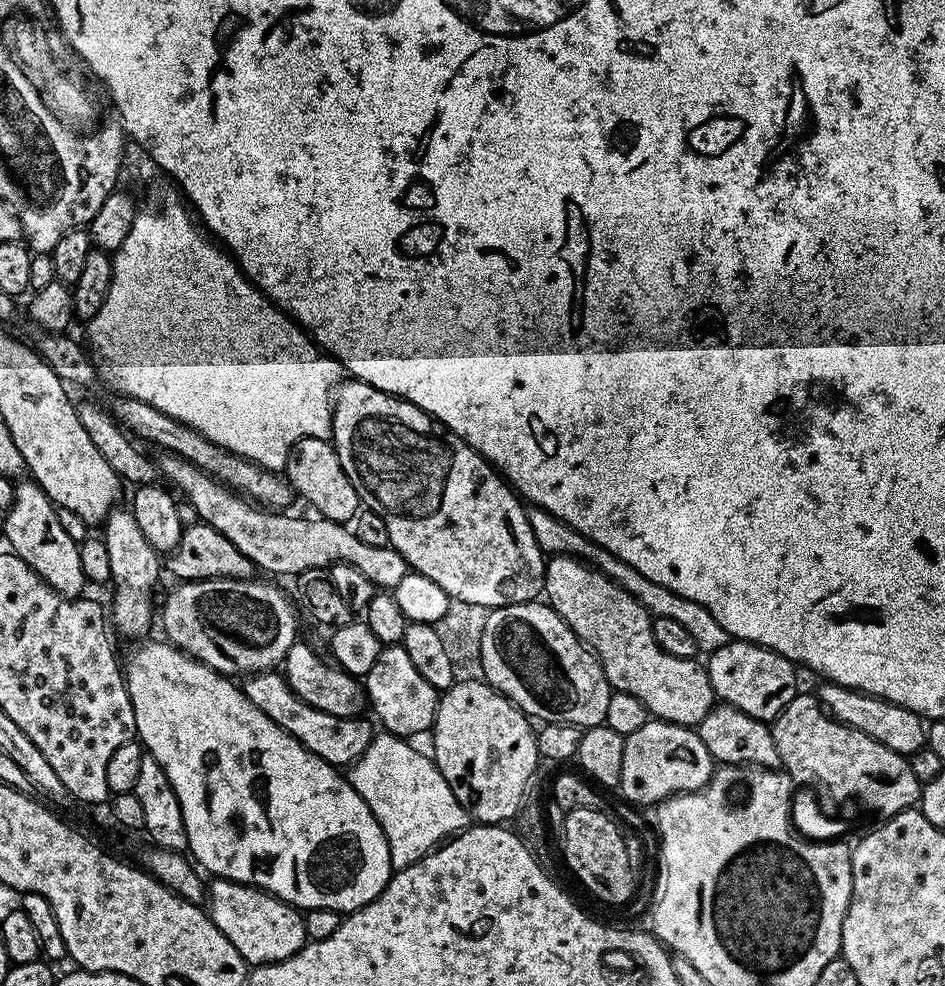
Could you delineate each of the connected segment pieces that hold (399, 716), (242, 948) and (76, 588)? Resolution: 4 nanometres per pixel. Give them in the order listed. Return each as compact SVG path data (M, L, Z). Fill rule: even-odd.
M402 646L381 647L378 662L369 670L366 677L366 700L376 711L375 719L380 719L379 727L393 736L413 738L419 732L427 733L436 720L438 689L430 686L418 670L414 670L414 662L410 662L410 654Z
M219 878L211 881L210 900L211 896L210 915L214 926L218 926L218 930L230 938L234 950L238 950L238 954L242 954L249 965L282 962L304 948L308 940L304 916L285 900L270 896L261 888L253 888L251 884Z
M24 478L16 484L16 493L12 499L12 506L3 517L4 536L8 539L7 547L26 566L30 566L44 579L49 586L63 596L79 597L86 587L82 558L78 541L70 538L66 530L58 523L56 505L50 497L36 485L35 480Z

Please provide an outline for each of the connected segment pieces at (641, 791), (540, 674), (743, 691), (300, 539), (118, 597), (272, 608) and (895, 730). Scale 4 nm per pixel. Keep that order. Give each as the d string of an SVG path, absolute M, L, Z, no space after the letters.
M649 718L646 726L624 737L618 792L632 803L629 805L655 806L662 800L669 800L671 796L704 788L710 782L713 771L712 755L706 746L702 746L699 731L682 724L667 724L664 720Z
M539 599L489 611L486 630L482 630L482 670L483 679L511 700L525 716L540 719L544 724L572 724L581 730L604 724L606 706L614 691L592 649L572 633L570 626L566 626L564 619L548 603Z
M729 639L726 646L710 653L706 667L710 686L716 691L717 701L750 714L750 718L771 722L778 714L782 714L782 710L798 695L797 665L760 644Z
M164 452L161 457L158 460L161 477L165 481L170 480L184 494L185 498L192 503L193 510L200 515L197 517L203 523L214 526L214 530L218 530L218 534L222 534L222 538L230 538L230 542L234 542L234 546L238 546L238 550L242 550L242 554L246 554L246 558L250 558L252 565L259 571L261 568L262 571L273 572L276 576L294 578L298 574L302 574L302 570L327 569L334 564L349 564L362 570L362 574L366 574L366 578L370 578L370 582L376 585L377 589L394 590L398 586L398 582L402 582L402 578L406 578L406 574L410 570L406 558L402 558L402 554L398 554L396 548L370 546L366 542L360 541L358 534L354 534L347 523L323 518L307 520L304 516L284 516L288 514L280 510L269 510L264 506L257 506L253 501L237 494L227 484L221 484L219 480L208 476L198 466L186 462L186 458L176 456L173 452Z
M124 506L113 508L107 520L102 525L102 539L106 546L106 554L110 557L110 581L111 587L116 587L116 593L112 596L112 608L110 604L110 620L124 636L144 636L152 628L152 591L156 588L156 583L160 580L160 568L162 572L162 556L156 551L150 542L146 542L146 534L142 534L142 529L138 527L138 522L134 519L131 510Z
M256 579L177 583L164 604L167 643L229 678L244 678L283 665L284 655L298 640L297 609L289 593L287 596L278 585Z
M824 682L821 685L818 699L833 720L850 725L854 730L882 742L882 746L894 750L905 758L912 757L915 752L926 747L928 742L926 720L914 710L903 708L889 700L879 700L878 697L865 692L854 692L841 684Z

